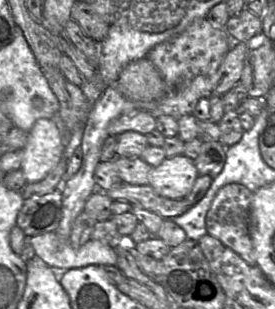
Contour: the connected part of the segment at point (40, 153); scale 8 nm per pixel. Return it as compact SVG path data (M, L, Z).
M38 119L29 131L23 149L21 170L27 183L44 179L58 164L63 152L61 130L56 120Z

